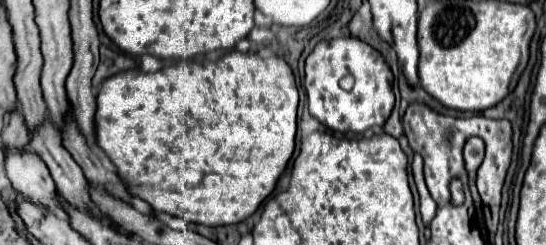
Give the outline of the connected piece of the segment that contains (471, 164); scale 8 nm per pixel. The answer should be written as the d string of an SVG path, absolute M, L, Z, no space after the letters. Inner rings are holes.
M470 137L464 147L464 161L466 161L466 169L470 171L470 175L476 173L482 159L484 159L484 141L480 137Z

